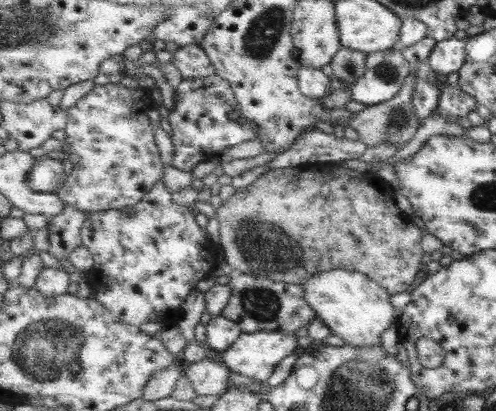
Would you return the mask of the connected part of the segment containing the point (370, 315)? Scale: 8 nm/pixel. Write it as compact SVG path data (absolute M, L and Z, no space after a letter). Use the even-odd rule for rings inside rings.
M342 268L315 273L304 282L307 302L315 309L316 319L320 318L333 334L343 338L347 345L358 347L381 347L381 334L396 324L395 308L391 304L391 293L375 279L369 278L361 271L350 271Z

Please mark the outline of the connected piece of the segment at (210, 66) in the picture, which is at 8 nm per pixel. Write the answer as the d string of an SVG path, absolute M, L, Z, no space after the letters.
M197 43L179 47L174 52L171 63L181 72L183 81L216 74L216 68L207 51Z

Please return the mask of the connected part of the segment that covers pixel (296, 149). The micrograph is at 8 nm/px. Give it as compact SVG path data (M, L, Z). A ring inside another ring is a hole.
M313 127L310 131L305 131L292 147L268 162L268 165L271 169L298 167L307 163L311 156L317 156L322 163L339 163L354 158L359 160L368 147L361 138L339 139L333 133L325 134Z

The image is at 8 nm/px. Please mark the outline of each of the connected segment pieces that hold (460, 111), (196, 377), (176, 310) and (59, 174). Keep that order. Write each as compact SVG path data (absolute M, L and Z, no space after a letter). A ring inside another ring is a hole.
M442 78L440 88L441 99L437 114L444 116L449 122L458 123L461 116L467 116L477 108L479 101L465 93L459 84L449 86Z
M209 358L185 365L185 374L198 395L222 395L231 387L229 369Z
M162 180L141 202L125 209L131 209L132 215L125 214L124 209L87 214L81 238L83 246L91 251L95 259L94 272L89 272L89 284L93 290L92 297L102 302L117 318L153 335L179 324L185 314L183 304L197 284L211 275L221 260L221 250L213 241L207 240L205 230L195 222L188 206L173 200L172 192L167 190Z
M42 156L37 158L30 172L29 186L39 192L52 192L65 180L65 168L60 159Z

